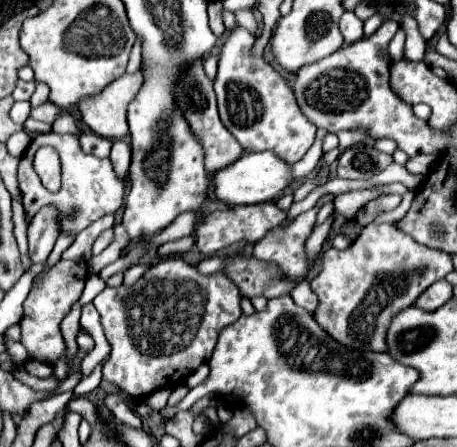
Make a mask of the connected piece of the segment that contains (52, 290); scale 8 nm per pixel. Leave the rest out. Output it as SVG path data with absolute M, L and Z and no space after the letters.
M58 261L48 273L34 275L32 289L24 301L24 317L20 321L22 327L22 345L28 351L28 357L42 363L54 363L66 349L60 321L68 315L70 307L78 301L84 283L88 277L88 265L84 261Z

